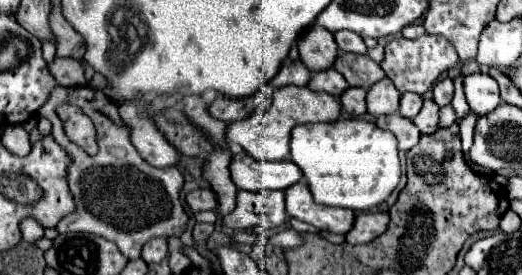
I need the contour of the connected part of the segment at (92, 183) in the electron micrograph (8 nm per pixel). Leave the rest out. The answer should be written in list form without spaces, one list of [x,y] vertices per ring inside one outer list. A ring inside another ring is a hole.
[[[57,87],[51,93],[49,101],[39,109],[39,115],[51,119],[55,141],[73,157],[73,165],[69,167],[69,187],[71,187],[71,193],[73,193],[75,203],[77,203],[77,213],[67,215],[59,221],[59,225],[57,225],[59,233],[93,233],[93,235],[105,237],[105,239],[113,241],[119,247],[119,251],[129,259],[139,259],[141,247],[153,237],[167,237],[167,235],[179,237],[181,235],[181,231],[187,223],[187,215],[179,203],[179,193],[183,187],[183,175],[179,173],[177,167],[159,169],[159,167],[153,167],[145,159],[139,157],[137,149],[129,141],[129,127],[119,117],[117,105],[113,101],[109,101],[109,97],[105,97],[105,93],[91,89],[91,87],[71,87],[71,89],[69,87],[61,87],[61,89]],[[61,103],[77,105],[93,121],[95,131],[97,131],[97,141],[99,141],[99,153],[95,157],[89,157],[63,131],[63,121],[57,115],[57,105],[61,105]]]

